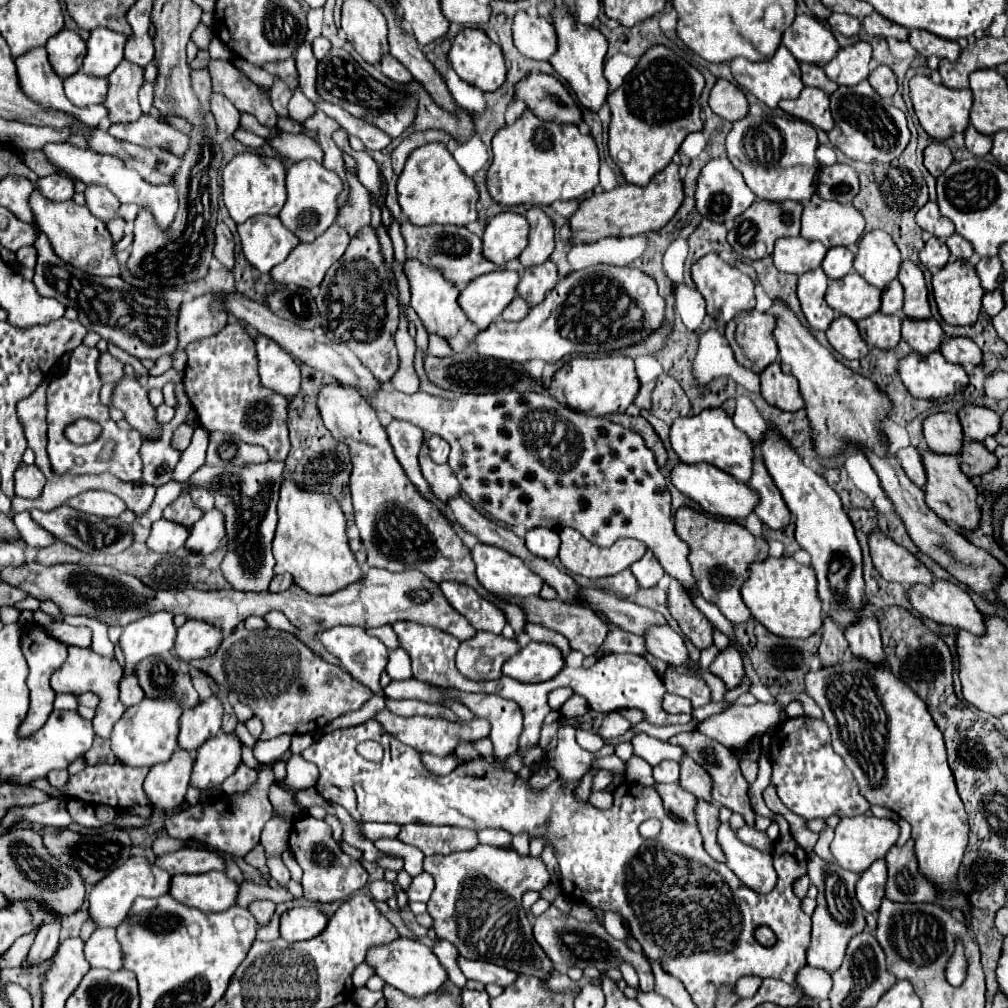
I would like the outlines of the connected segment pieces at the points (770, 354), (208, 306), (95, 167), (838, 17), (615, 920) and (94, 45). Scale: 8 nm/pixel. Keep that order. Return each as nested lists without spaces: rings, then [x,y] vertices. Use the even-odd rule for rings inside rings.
[[[746,311],[738,313],[726,325],[726,339],[734,351],[736,361],[756,373],[764,371],[776,361],[778,349],[772,335],[774,317],[770,313]]]
[[[206,293],[182,303],[178,317],[180,349],[196,339],[216,335],[220,329],[224,329],[228,313],[224,313],[224,309],[212,309],[212,301],[216,301],[216,293]]]
[[[48,143],[44,145],[44,153],[52,163],[60,165],[68,175],[78,177],[86,185],[108,187],[120,199],[120,203],[136,203],[140,207],[148,207],[154,213],[154,219],[160,227],[168,227],[178,211],[178,195],[172,185],[150,185],[134,169],[122,165],[116,157],[98,155],[92,149],[78,149],[68,143]]]
[[[832,13],[832,15],[828,17],[828,25],[830,25],[832,31],[842,33],[844,37],[854,37],[854,35],[858,35],[860,29],[862,29],[860,19],[852,17],[852,15],[842,15],[842,13]]]
[[[606,911],[606,913],[604,913],[604,927],[606,927],[606,931],[608,931],[612,937],[616,937],[616,939],[626,939],[626,935],[628,935],[626,923],[624,923],[624,919],[622,919],[618,913]]]
[[[112,29],[90,31],[90,39],[86,43],[88,53],[84,57],[82,71],[86,75],[108,77],[124,59],[124,43],[126,43],[124,33],[116,33]]]

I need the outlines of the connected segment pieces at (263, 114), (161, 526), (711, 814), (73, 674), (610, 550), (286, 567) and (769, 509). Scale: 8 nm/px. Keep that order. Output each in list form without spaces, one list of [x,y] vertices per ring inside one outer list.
[[[210,61],[212,89],[226,95],[240,113],[254,115],[262,125],[276,127],[278,115],[270,105],[270,99],[254,85],[240,69],[228,61]]]
[[[160,519],[152,525],[152,531],[146,543],[156,553],[170,553],[184,547],[188,533],[190,533],[188,527],[176,525],[174,521],[168,521],[168,519]]]
[[[698,801],[696,803],[696,821],[698,821],[698,829],[704,837],[704,849],[706,853],[720,861],[720,863],[726,863],[726,857],[716,841],[716,829],[720,825],[718,821],[718,805],[714,803],[708,803],[708,801]]]
[[[68,647],[68,659],[64,661],[64,665],[54,671],[52,675],[52,689],[54,693],[72,693],[72,695],[78,695],[78,693],[94,693],[100,697],[100,703],[96,707],[96,715],[94,715],[94,731],[98,737],[102,739],[110,739],[110,733],[112,733],[112,727],[114,723],[122,717],[122,713],[126,711],[124,703],[118,699],[118,683],[122,679],[122,667],[118,665],[116,659],[106,659],[98,653],[94,653],[90,647]]]
[[[562,529],[560,531],[560,561],[562,565],[576,575],[582,577],[590,577],[590,579],[598,579],[598,577],[608,577],[608,575],[616,575],[620,571],[624,571],[626,567],[630,567],[632,563],[636,563],[638,559],[642,559],[642,555],[646,553],[646,545],[638,539],[618,539],[612,547],[598,547],[594,543],[590,543],[586,537],[582,537],[576,529]]]
[[[284,481],[282,489],[280,489],[278,527],[276,527],[276,537],[274,537],[274,559],[276,559],[276,567],[274,567],[276,575],[290,573],[294,583],[312,595],[336,593],[338,589],[344,589],[350,583],[358,583],[364,579],[364,573],[360,571],[360,567],[358,567],[358,563],[348,547],[346,519],[344,519],[344,513],[340,511],[338,501],[334,497],[328,497],[328,495],[302,491],[296,487],[294,481]]]
[[[754,457],[754,471],[748,485],[758,491],[758,503],[754,507],[754,513],[760,517],[760,521],[770,529],[786,527],[790,523],[790,509],[786,507],[770,473],[766,471],[762,457]]]

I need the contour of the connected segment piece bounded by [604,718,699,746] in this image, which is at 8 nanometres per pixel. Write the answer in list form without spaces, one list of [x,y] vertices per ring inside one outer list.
[[[692,718],[690,723],[686,725],[670,725],[670,726],[654,726],[647,721],[643,721],[635,726],[632,726],[624,735],[613,739],[613,740],[604,740],[606,745],[614,745],[617,746],[623,742],[630,742],[632,738],[640,732],[644,732],[649,736],[655,737],[662,741],[667,741],[673,735],[676,735],[680,732],[691,731],[696,728],[699,721],[697,719]]]

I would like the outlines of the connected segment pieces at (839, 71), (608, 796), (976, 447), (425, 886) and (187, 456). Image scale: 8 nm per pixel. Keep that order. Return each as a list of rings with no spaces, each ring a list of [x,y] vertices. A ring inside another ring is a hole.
[[[854,43],[838,51],[838,55],[824,65],[824,73],[838,85],[858,85],[870,75],[870,59],[872,47],[870,43]]]
[[[592,791],[590,803],[594,807],[598,807],[598,809],[608,809],[608,807],[612,807],[612,793],[608,793],[608,791]]]
[[[964,441],[960,449],[960,457],[962,457],[960,469],[968,477],[984,475],[996,467],[996,457],[982,443],[976,443],[976,441]]]
[[[420,873],[412,879],[412,885],[406,891],[409,902],[427,902],[434,889],[434,879],[428,873]]]
[[[196,429],[190,447],[182,453],[176,469],[174,469],[174,481],[180,481],[182,485],[188,483],[188,479],[192,477],[192,473],[196,469],[200,469],[200,465],[204,465],[204,457],[206,457],[206,445],[208,445],[208,431],[206,429]]]

